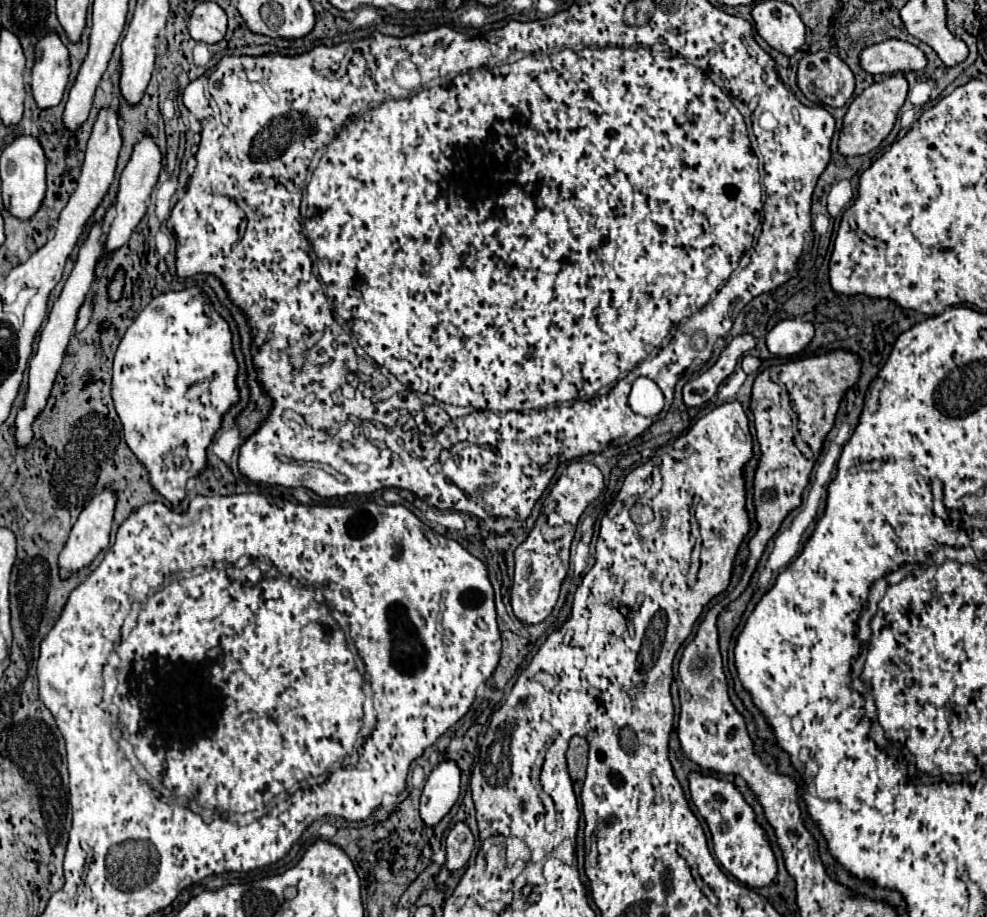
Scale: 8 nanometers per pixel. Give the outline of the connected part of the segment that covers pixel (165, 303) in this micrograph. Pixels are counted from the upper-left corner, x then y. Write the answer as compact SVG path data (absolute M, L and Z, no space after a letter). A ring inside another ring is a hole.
M198 286L180 292L164 292L152 298L126 330L113 360L111 393L116 412L124 426L124 440L138 462L148 470L152 488L172 506L178 506L186 498L188 480L206 468L206 450L212 444L214 434L220 430L224 414L240 402L240 392L236 386L238 364L232 350L230 326L216 310L210 314L214 320L214 324L210 324L210 318L204 314L206 302L208 296L200 292ZM202 380L206 388L198 390L196 394L192 392L190 398L190 388ZM178 446L186 446L186 454L176 454L174 450Z

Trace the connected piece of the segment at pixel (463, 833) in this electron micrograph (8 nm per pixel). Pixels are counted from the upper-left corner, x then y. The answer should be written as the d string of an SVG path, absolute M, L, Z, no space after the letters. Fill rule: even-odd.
M456 822L450 834L446 836L446 868L450 872L462 868L468 862L472 848L474 848L474 836L470 828L464 822Z

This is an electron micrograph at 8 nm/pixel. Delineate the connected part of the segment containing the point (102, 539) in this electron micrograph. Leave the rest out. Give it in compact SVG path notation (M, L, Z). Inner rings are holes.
M100 492L98 496L94 496L94 500L80 512L78 522L74 524L70 538L64 546L64 550L60 552L60 578L66 580L72 574L80 572L82 568L90 566L94 562L94 558L108 546L110 542L110 526L112 526L112 514L114 514L114 504L116 504L116 496L112 492Z

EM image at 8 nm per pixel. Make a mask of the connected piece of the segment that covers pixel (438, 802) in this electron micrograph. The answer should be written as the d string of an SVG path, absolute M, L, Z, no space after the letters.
M454 760L440 762L426 780L420 798L420 816L428 826L442 820L460 796L460 768Z

